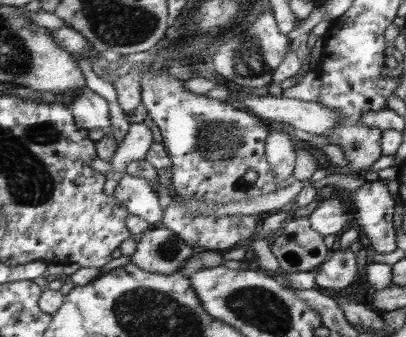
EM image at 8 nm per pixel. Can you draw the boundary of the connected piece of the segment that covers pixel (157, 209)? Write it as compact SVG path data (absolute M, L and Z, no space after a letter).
M124 173L118 180L113 194L116 201L127 207L129 214L145 219L149 229L162 228L163 210L158 200L158 191L142 177Z

